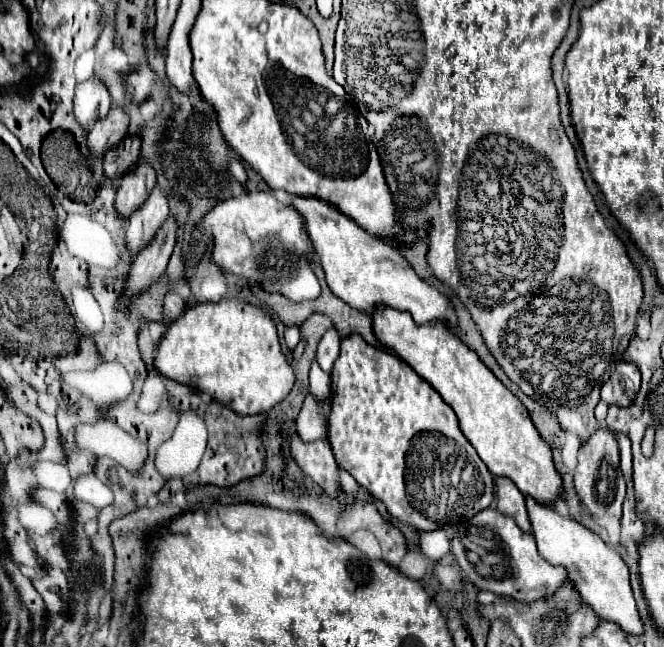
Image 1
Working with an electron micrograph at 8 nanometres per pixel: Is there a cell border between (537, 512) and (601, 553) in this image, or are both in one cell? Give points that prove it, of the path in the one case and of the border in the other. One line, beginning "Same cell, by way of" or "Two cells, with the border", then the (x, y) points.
Same cell, by way of (580, 549)

